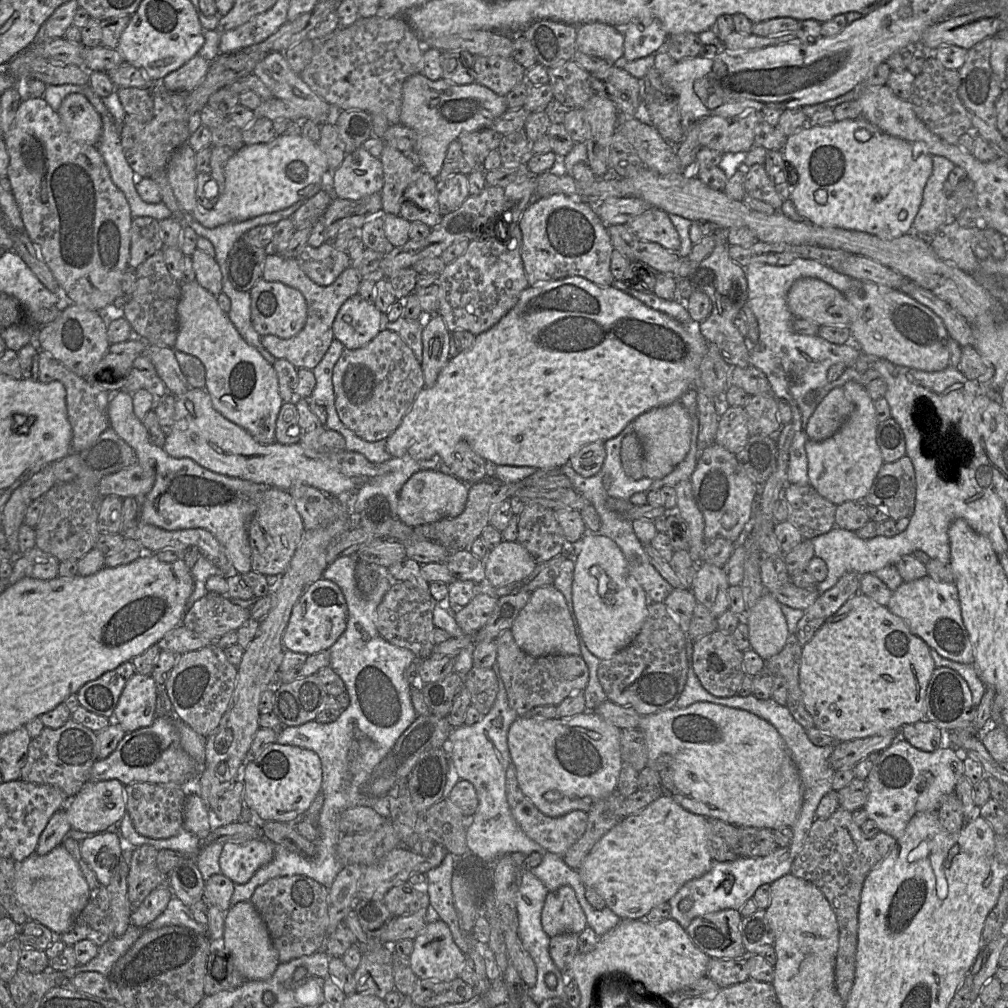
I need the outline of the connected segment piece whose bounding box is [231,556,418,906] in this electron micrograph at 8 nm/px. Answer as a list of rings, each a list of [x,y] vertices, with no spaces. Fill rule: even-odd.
[[[341,556],[328,565],[322,575],[322,578],[340,587],[346,600],[346,629],[329,649],[329,667],[343,680],[349,695],[349,706],[334,722],[325,724],[314,720],[296,727],[283,727],[277,737],[277,743],[311,750],[321,760],[321,793],[324,802],[317,816],[320,837],[317,841],[311,841],[316,846],[316,854],[312,858],[305,858],[282,845],[273,844],[273,859],[259,868],[247,883],[234,884],[231,906],[250,901],[258,886],[276,877],[304,875],[327,889],[331,887],[343,867],[337,854],[337,845],[342,837],[339,830],[340,815],[356,806],[372,807],[373,799],[379,799],[366,795],[366,782],[376,766],[392,750],[401,734],[418,716],[411,701],[412,687],[405,678],[406,669],[418,660],[410,650],[383,639],[376,628],[376,610],[393,585],[393,580],[386,569],[380,569],[378,583],[373,592],[367,595],[361,593],[355,578],[357,561],[356,556]]]

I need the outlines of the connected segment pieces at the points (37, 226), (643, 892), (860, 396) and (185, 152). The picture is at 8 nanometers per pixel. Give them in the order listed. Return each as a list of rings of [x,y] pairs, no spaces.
[[[25,96],[21,101],[9,130],[3,134],[3,140],[10,158],[7,177],[20,210],[24,231],[38,248],[41,258],[49,267],[61,289],[65,291],[69,301],[98,312],[113,304],[116,298],[122,295],[122,278],[129,268],[132,216],[124,193],[111,180],[109,170],[96,145],[81,143],[71,138],[58,112],[46,102],[44,97],[33,96]]]
[[[662,794],[643,810],[623,818],[592,848],[577,870],[585,887],[593,888],[620,919],[644,918],[653,908],[669,900],[688,881],[710,871],[714,863],[708,848],[708,821],[684,809]]]
[[[848,381],[843,388],[854,405],[853,412],[833,436],[821,442],[808,440],[805,443],[810,485],[836,506],[847,501],[862,500],[884,463],[876,441],[878,422],[874,401],[865,386],[857,382]]]
[[[282,134],[268,143],[244,145],[225,166],[225,186],[213,208],[203,208],[196,199],[196,152],[185,143],[171,156],[167,177],[183,216],[207,228],[241,222],[284,210],[298,201],[312,198],[329,183],[328,160],[318,142],[301,135]]]

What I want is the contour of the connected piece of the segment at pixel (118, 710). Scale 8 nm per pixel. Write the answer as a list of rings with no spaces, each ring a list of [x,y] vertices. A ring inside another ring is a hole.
[[[134,673],[127,681],[114,710],[108,718],[119,723],[126,733],[152,725],[156,718],[157,684],[151,675]]]

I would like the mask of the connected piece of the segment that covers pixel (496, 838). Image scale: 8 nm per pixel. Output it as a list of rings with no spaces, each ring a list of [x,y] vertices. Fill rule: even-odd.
[[[494,672],[498,683],[496,700],[488,712],[477,723],[452,729],[443,748],[447,753],[448,772],[443,798],[447,799],[452,788],[460,781],[469,781],[476,789],[478,807],[472,824],[466,832],[469,850],[483,863],[494,864],[503,855],[521,852],[544,855],[547,850],[530,839],[515,821],[506,795],[506,772],[511,762],[507,735],[511,724],[519,717],[510,707],[502,677]]]

